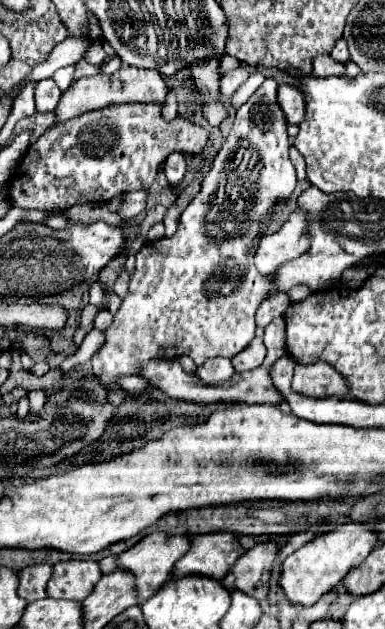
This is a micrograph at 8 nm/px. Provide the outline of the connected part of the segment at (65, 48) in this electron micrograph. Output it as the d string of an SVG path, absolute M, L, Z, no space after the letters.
M65 38L61 44L57 44L57 48L53 48L53 52L49 54L47 60L43 60L41 64L37 64L37 68L33 68L33 72L25 78L25 84L29 82L39 82L43 78L51 78L55 70L59 70L61 66L69 66L69 64L77 64L87 48L91 46L89 38Z

